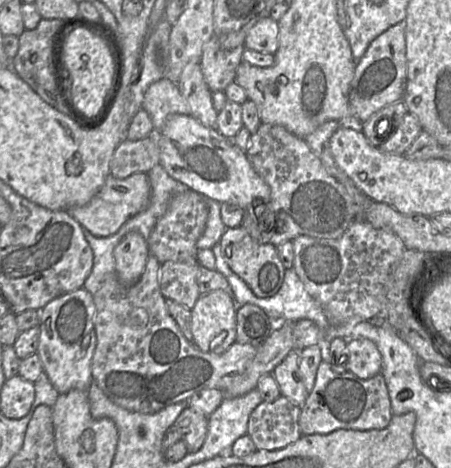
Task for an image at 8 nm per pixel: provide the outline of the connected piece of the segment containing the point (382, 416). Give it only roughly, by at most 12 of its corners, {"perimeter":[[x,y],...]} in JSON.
{"perimeter":[[325,339],[302,435],[382,430],[393,416],[382,373],[336,373]]}

